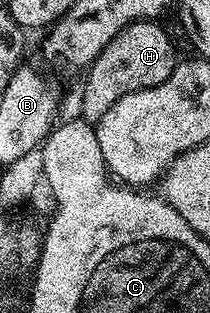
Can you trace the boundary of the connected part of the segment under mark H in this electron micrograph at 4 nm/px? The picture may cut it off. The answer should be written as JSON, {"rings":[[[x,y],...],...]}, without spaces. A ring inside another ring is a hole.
{"rings":[[[141,19],[132,25],[128,25],[104,49],[94,58],[88,70],[85,72],[86,84],[82,87],[82,111],[81,118],[87,123],[97,124],[104,113],[120,97],[124,97],[133,91],[148,89],[160,85],[160,81],[168,81],[168,77],[174,72],[176,58],[174,59],[174,43],[170,35],[161,27],[161,22],[153,19]]]}

